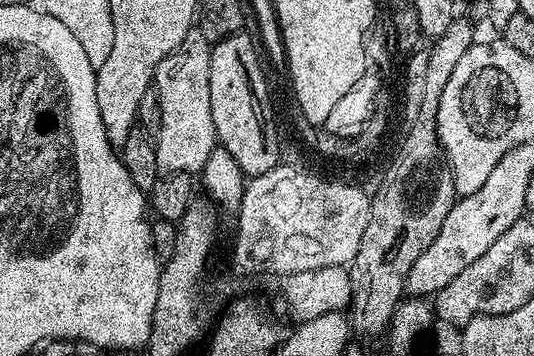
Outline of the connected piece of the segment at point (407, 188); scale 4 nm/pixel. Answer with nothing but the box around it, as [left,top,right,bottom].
[350,19,473,337]

